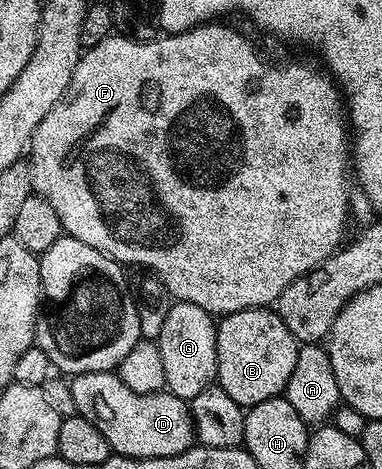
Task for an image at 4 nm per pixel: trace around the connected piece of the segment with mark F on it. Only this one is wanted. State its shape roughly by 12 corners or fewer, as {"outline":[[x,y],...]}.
{"outline":[[223,23],[80,56],[66,236],[212,315],[341,245],[338,92]]}

